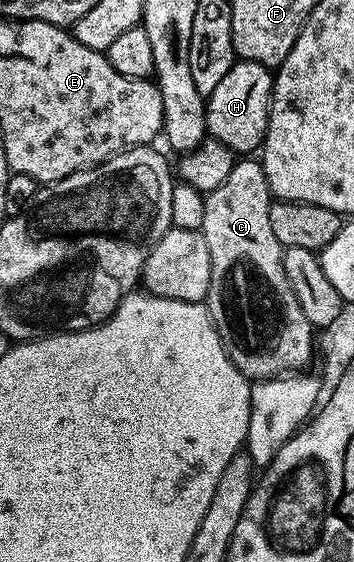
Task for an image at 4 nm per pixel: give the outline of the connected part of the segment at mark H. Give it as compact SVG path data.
M235 61L233 68L216 84L216 89L206 99L206 132L220 140L238 156L250 156L266 139L270 97L274 91L274 74L271 67L255 62Z

